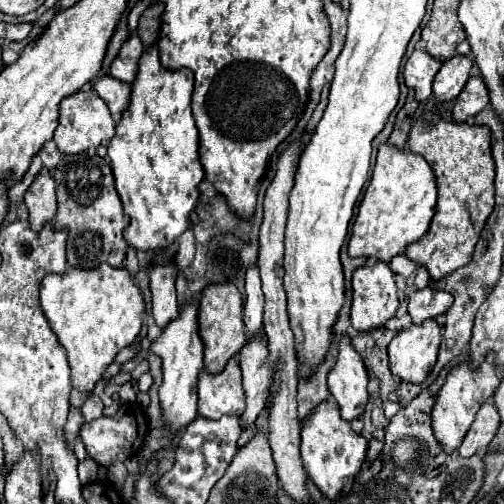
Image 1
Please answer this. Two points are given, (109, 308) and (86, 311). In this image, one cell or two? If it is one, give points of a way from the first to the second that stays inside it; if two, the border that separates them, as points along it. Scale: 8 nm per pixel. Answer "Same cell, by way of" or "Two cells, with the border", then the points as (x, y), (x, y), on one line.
Same cell, by way of (98, 312)

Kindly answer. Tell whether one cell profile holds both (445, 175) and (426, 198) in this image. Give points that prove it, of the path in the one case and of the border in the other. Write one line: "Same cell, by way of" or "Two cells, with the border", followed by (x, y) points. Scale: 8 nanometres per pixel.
Two cells, with the border (404, 254), (406, 247), (410, 243), (421, 239), (430, 228), (438, 198), (434, 170), (424, 157), (417, 153), (412, 153), (407, 148)

